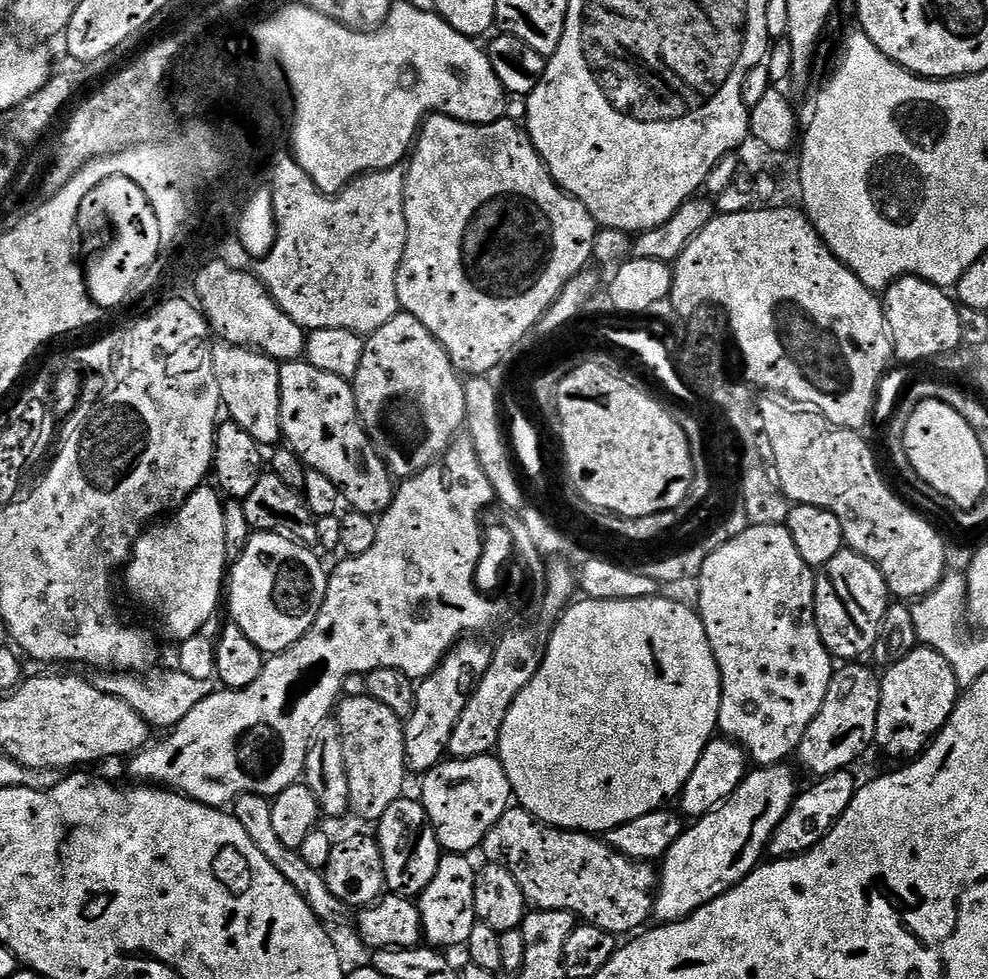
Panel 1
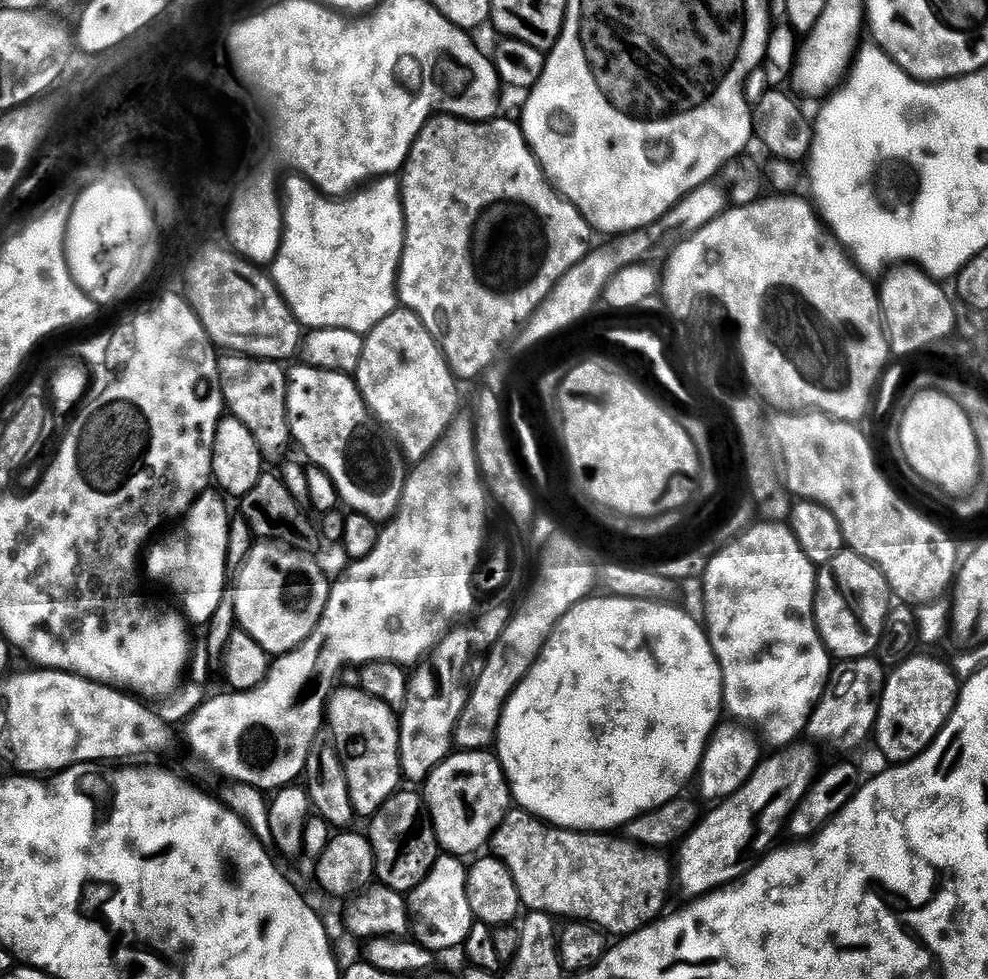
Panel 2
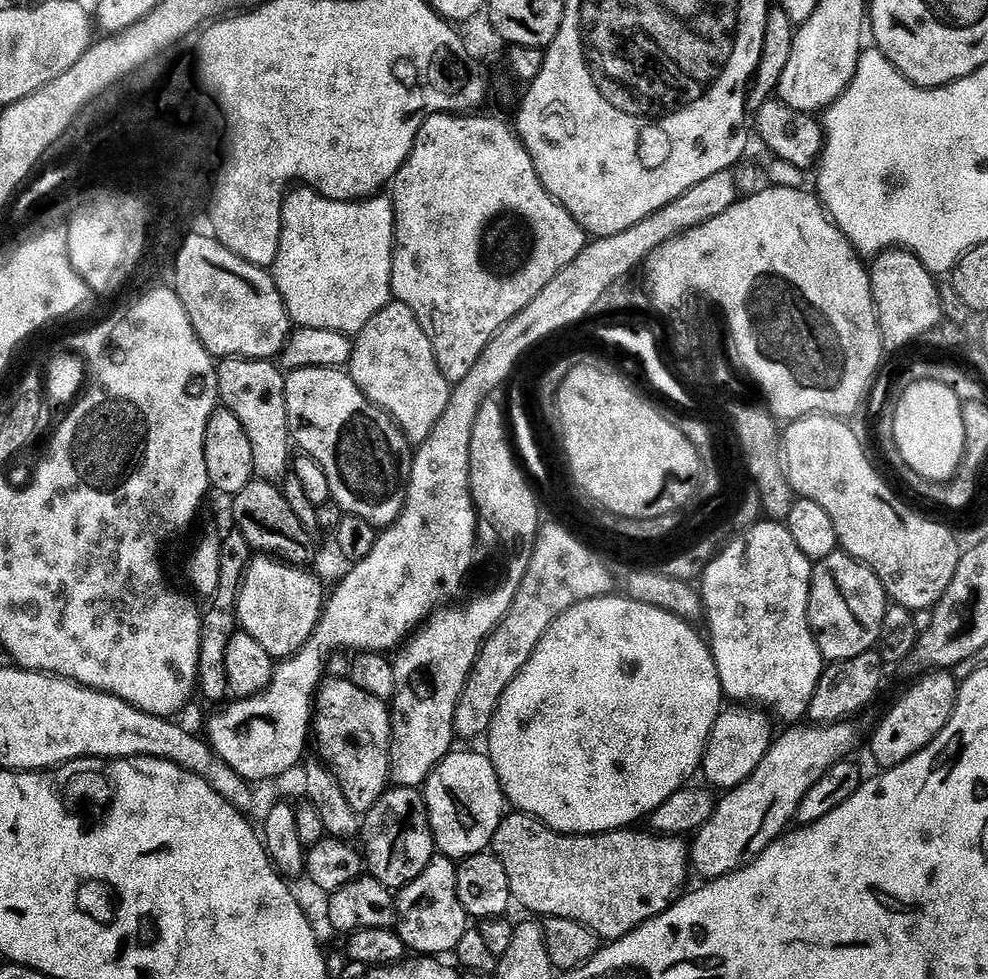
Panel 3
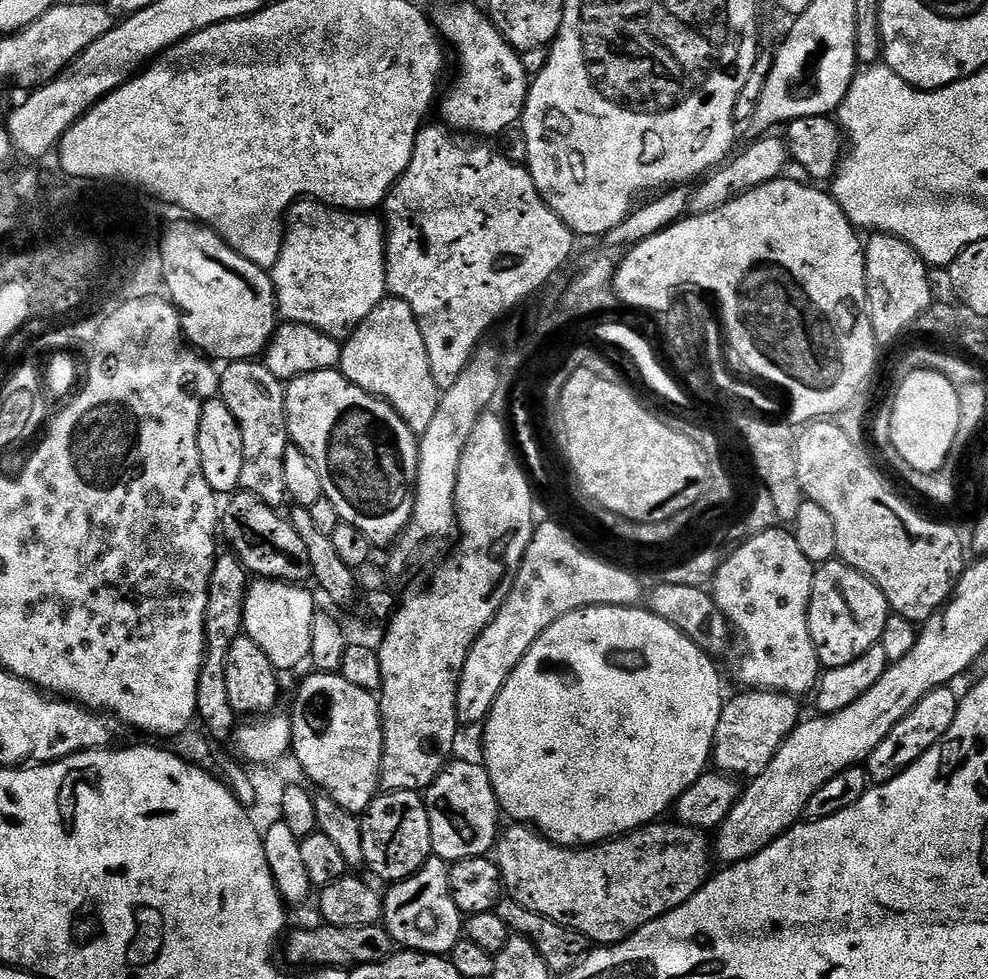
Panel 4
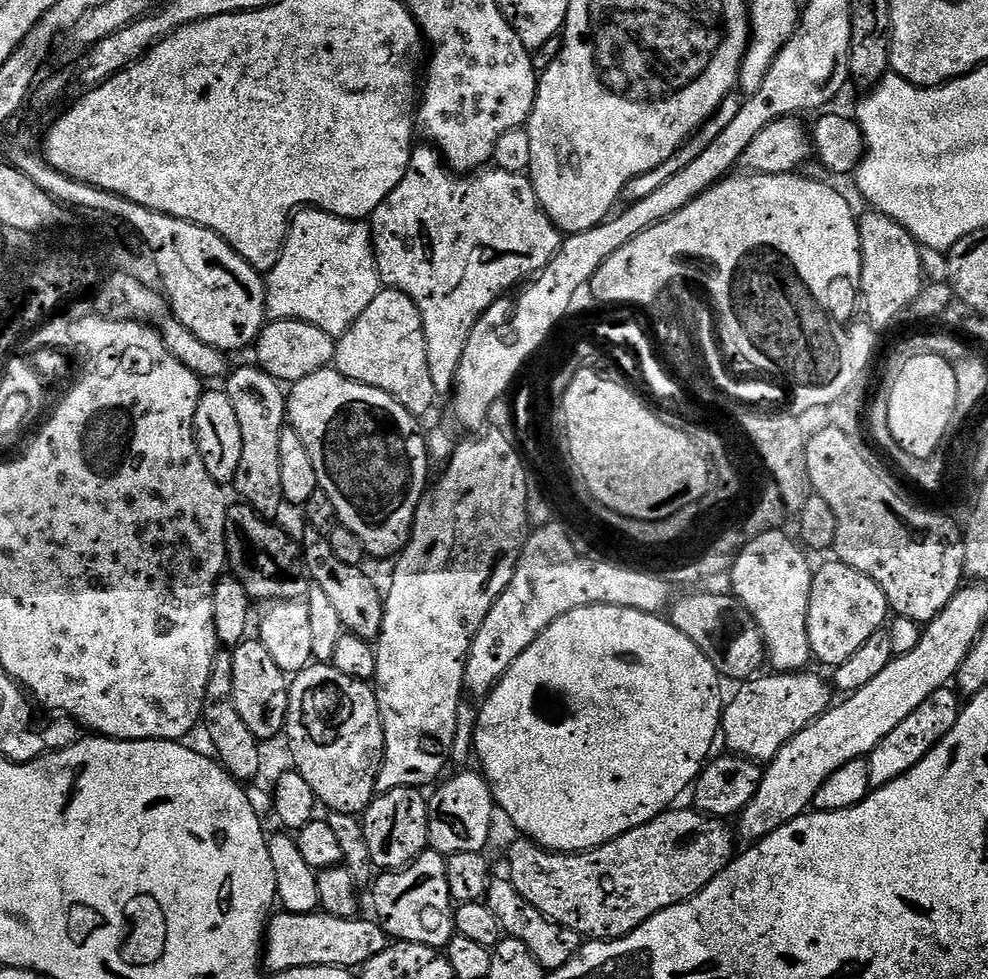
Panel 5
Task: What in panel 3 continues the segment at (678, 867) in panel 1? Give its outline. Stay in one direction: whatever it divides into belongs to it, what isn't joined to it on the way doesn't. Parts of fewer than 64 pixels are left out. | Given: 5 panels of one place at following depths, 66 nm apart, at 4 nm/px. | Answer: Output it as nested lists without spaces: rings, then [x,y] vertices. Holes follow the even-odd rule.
[[[841,722],[839,724],[830,724],[827,726],[807,726],[808,728],[800,728],[804,726],[792,726],[789,727],[792,729],[790,729],[785,736],[777,735],[772,741],[772,749],[766,754],[766,758],[762,758],[758,770],[754,770],[754,774],[750,778],[746,778],[746,782],[742,782],[738,787],[725,791],[723,795],[719,797],[713,816],[705,825],[702,825],[698,832],[695,833],[694,839],[696,839],[696,841],[691,841],[690,844],[690,864],[694,869],[695,875],[697,872],[698,875],[704,876],[700,878],[709,881],[717,880],[719,876],[725,876],[731,872],[737,872],[739,868],[744,868],[747,864],[752,863],[755,857],[762,855],[775,840],[781,839],[781,837],[789,831],[790,825],[788,825],[788,823],[793,823],[793,821],[796,820],[798,806],[802,802],[802,798],[806,798],[806,794],[810,794],[810,786],[814,786],[814,782],[818,782],[818,778],[822,778],[822,774],[829,772],[835,764],[841,764],[843,760],[847,760],[853,755],[851,752],[856,748],[856,732],[850,725],[851,723]]]

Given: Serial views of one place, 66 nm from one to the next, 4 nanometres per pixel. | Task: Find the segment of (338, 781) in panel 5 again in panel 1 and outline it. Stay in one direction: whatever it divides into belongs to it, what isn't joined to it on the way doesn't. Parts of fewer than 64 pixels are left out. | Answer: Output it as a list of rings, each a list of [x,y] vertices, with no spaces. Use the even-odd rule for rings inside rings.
[[[344,696],[334,712],[342,734],[342,758],[346,758],[346,778],[350,778],[351,815],[371,822],[380,821],[394,801],[405,795],[404,725],[373,696]]]

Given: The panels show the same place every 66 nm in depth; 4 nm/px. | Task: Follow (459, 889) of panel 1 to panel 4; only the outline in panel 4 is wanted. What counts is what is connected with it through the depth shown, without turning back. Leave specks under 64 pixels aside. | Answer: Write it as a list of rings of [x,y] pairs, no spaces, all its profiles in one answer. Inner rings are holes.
[[[431,855],[418,871],[404,880],[393,883],[383,893],[383,927],[401,949],[448,956],[462,938],[466,928],[465,917],[458,910],[450,894],[449,861]]]

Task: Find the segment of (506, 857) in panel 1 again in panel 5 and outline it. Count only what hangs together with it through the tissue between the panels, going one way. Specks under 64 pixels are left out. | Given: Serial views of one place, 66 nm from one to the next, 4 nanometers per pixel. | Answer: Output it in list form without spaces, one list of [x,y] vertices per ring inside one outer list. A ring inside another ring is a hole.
[[[688,806],[680,807],[673,807],[589,852],[549,852],[530,839],[516,838],[508,848],[507,879],[512,881],[514,890],[530,902],[530,906],[549,916],[561,928],[574,930],[589,941],[620,940],[654,914],[696,896],[734,859],[734,832],[727,828],[723,819],[704,815]]]

